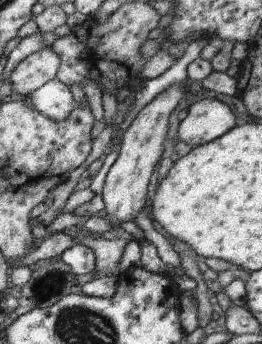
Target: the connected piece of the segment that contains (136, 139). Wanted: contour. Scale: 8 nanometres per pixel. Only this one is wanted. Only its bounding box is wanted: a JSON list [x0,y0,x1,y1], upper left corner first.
[101,70,237,228]

